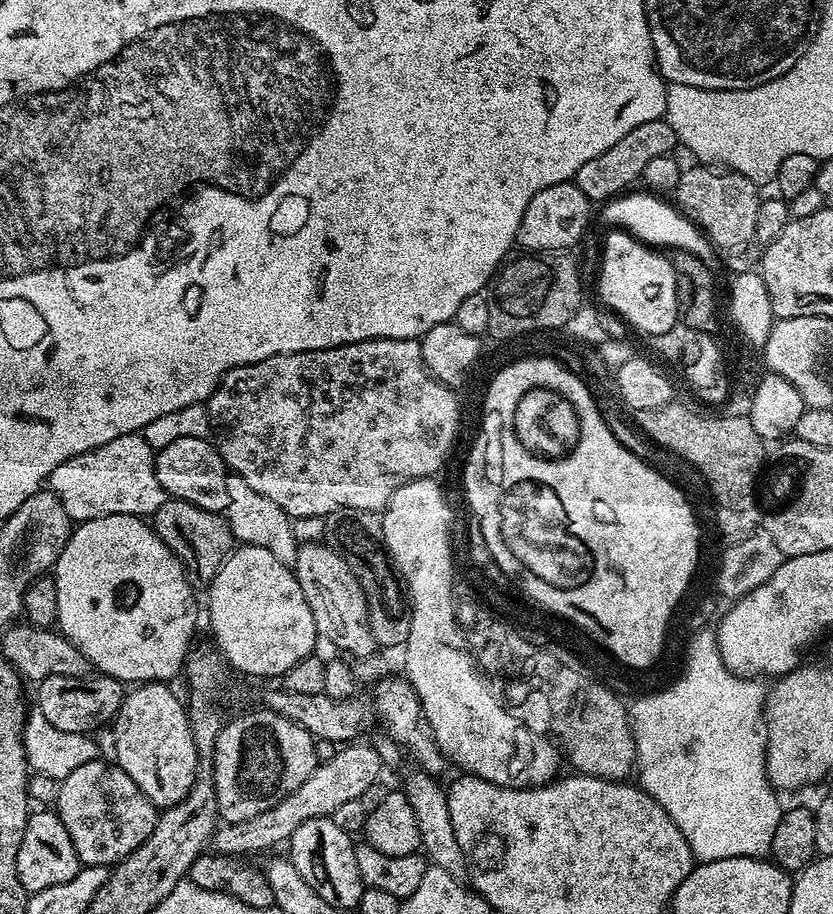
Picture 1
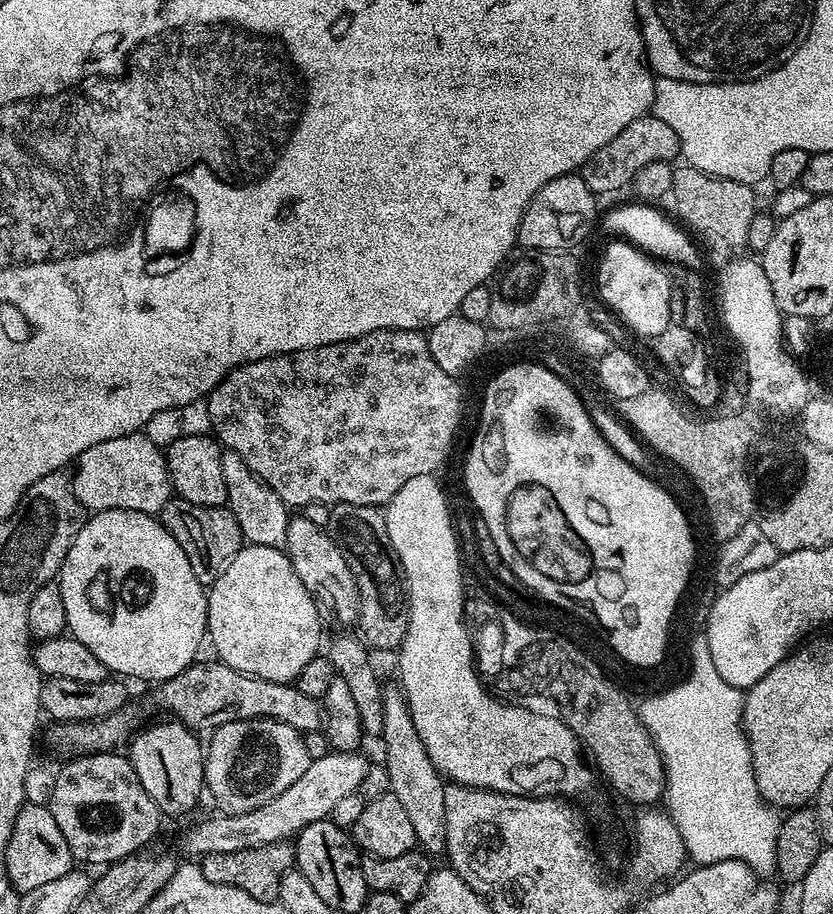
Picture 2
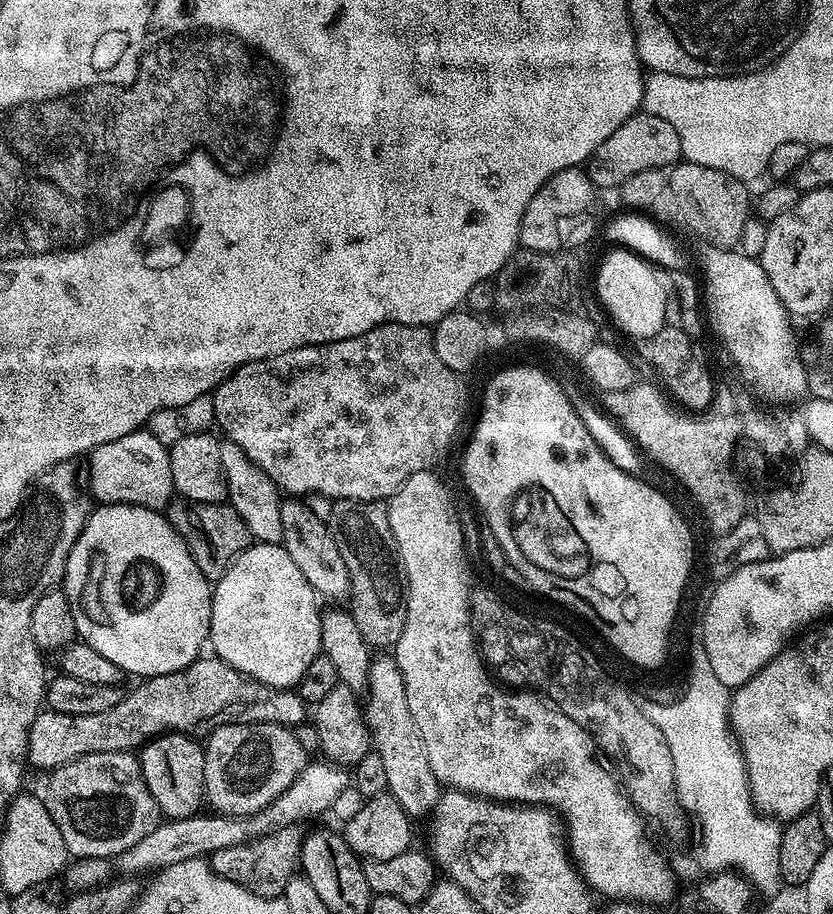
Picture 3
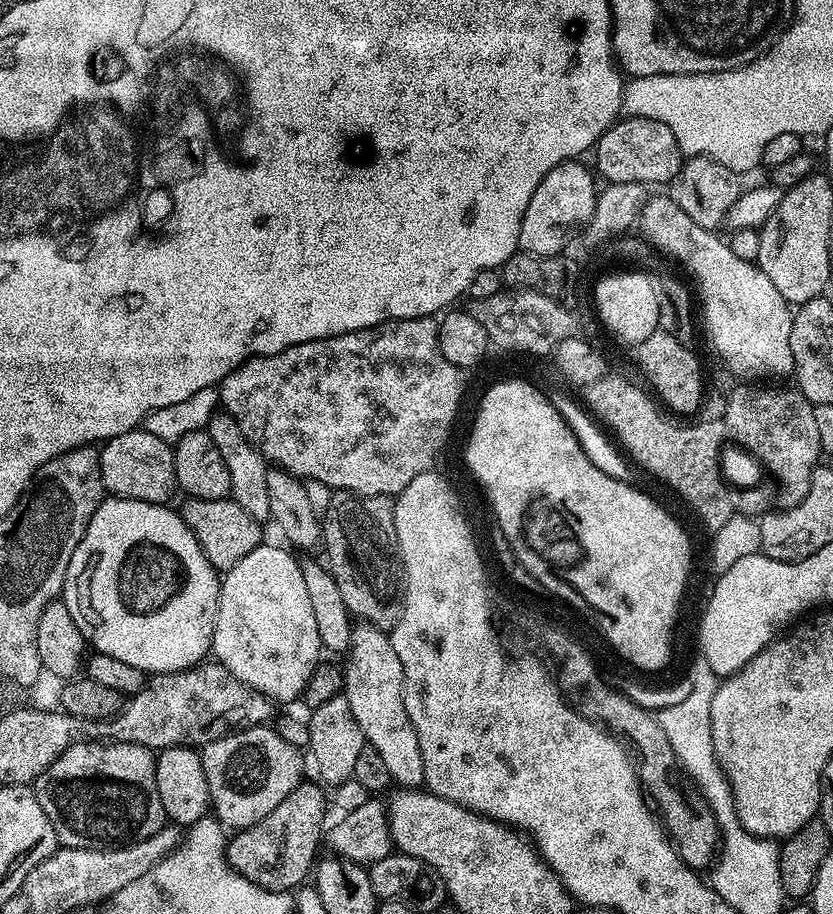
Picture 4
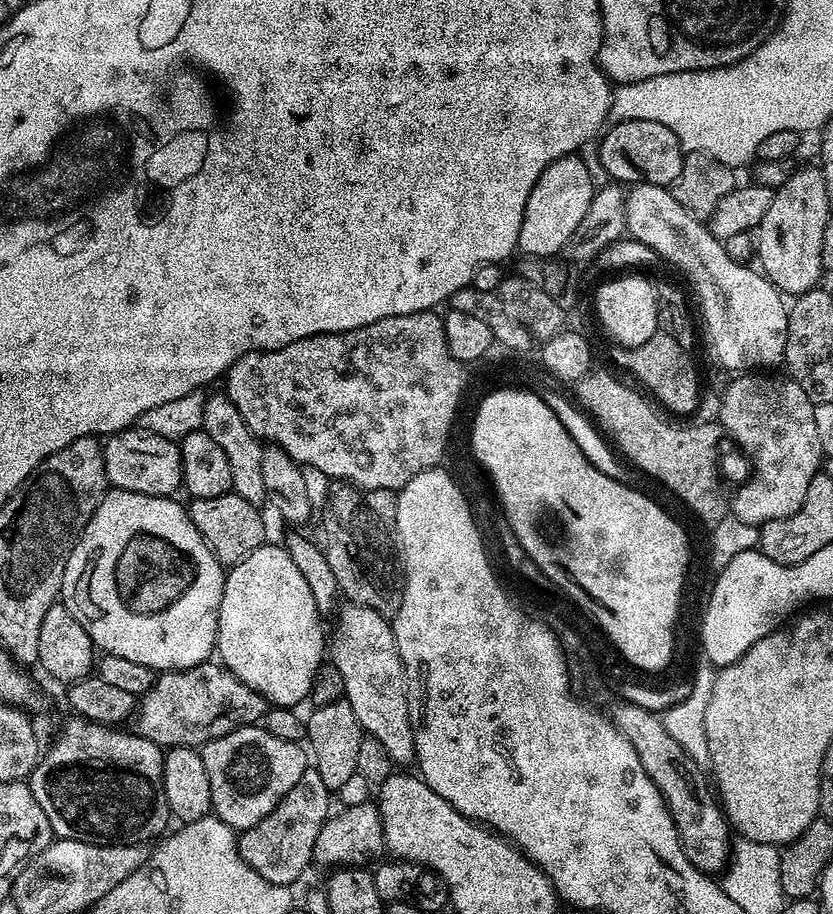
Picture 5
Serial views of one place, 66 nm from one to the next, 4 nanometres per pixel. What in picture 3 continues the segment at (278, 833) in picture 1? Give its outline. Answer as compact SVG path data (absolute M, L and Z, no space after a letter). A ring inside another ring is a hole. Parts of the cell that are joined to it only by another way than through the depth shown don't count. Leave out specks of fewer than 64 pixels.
M309 762L304 765L303 770L298 774L298 778L294 778L294 782L286 789L282 790L282 794L278 798L274 798L274 802L270 802L262 810L258 810L249 816L226 816L223 814L211 814L212 816L204 816L205 814L197 814L190 818L182 818L181 820L165 819L156 825L154 831L146 834L146 838L142 838L142 842L138 842L134 846L130 846L130 850L126 850L118 857L121 873L132 874L128 872L148 872L155 873L162 868L169 868L178 862L186 862L187 860L196 860L199 858L211 857L212 853L222 850L226 846L236 846L244 844L247 840L252 840L255 836L264 836L267 832L272 832L275 828L289 828L299 825L299 820L306 820L310 816L320 816L331 809L334 798L338 798L338 794L342 794L342 790L346 790L350 786L350 776L348 776L343 767L337 766L331 762Z

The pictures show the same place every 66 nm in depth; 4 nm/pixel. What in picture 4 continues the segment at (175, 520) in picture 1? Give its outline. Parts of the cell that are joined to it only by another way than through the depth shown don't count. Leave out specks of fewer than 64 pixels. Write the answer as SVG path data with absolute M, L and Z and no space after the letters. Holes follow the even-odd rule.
M188 498L183 502L184 505L179 505L179 514L194 538L198 540L202 554L206 556L217 573L229 572L238 562L242 562L242 558L246 558L246 554L250 554L250 550L259 548L265 539L264 532L260 529L263 528L261 523L250 518L250 514L246 514L246 510L242 510L242 506L238 506L236 500L231 498L222 500Z

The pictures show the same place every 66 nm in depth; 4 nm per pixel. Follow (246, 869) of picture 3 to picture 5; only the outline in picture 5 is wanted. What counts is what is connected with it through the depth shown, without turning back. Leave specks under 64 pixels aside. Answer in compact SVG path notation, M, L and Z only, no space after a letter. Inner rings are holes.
M316 767L305 768L294 790L290 790L290 794L286 794L282 802L278 802L278 806L274 806L274 810L270 810L270 814L262 818L262 822L239 833L240 857L246 862L246 866L250 866L250 870L254 870L271 884L295 885L295 880L307 870L308 864L313 863L314 842L318 842L318 834L328 821L328 807L332 800L334 804L333 793L326 782L322 782Z

